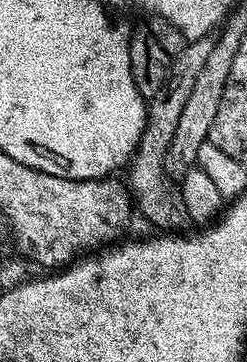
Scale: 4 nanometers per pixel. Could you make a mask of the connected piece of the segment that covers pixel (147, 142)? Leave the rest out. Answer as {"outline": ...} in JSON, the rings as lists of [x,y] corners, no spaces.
{"outline":[[[206,37],[203,39],[194,39],[186,42],[185,48],[178,55],[172,56],[169,64],[169,72],[167,73],[167,81],[163,81],[163,86],[159,88],[159,93],[155,93],[155,97],[151,97],[147,101],[147,110],[145,112],[145,128],[137,141],[137,148],[133,150],[133,158],[127,164],[127,172],[129,171],[129,179],[127,178],[127,186],[131,196],[131,203],[134,208],[141,210],[141,215],[149,223],[154,223],[157,229],[165,233],[183,233],[190,230],[193,220],[187,213],[187,205],[183,205],[183,197],[180,190],[175,186],[174,180],[165,169],[165,158],[167,157],[167,149],[171,149],[171,137],[175,137],[175,128],[179,117],[183,113],[183,108],[187,97],[191,94],[191,89],[195,85],[198,74],[203,70],[203,65],[207,61],[207,57],[211,54],[214,40]]]}

